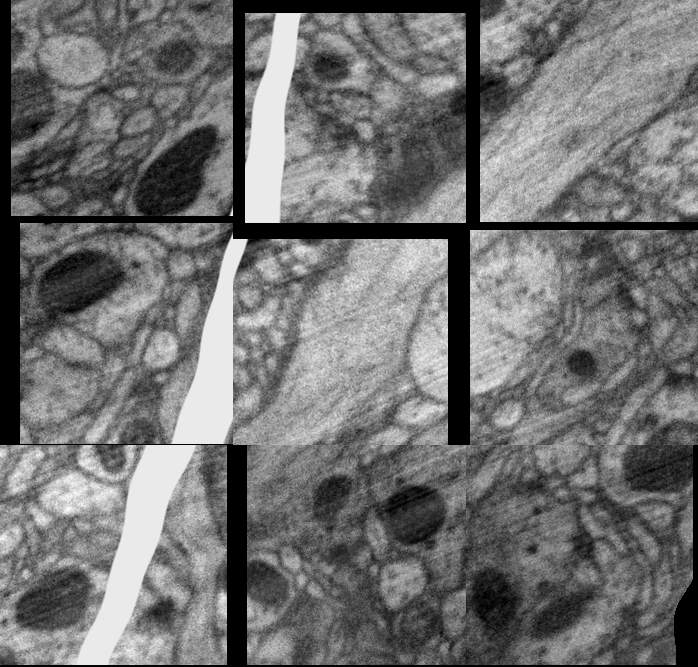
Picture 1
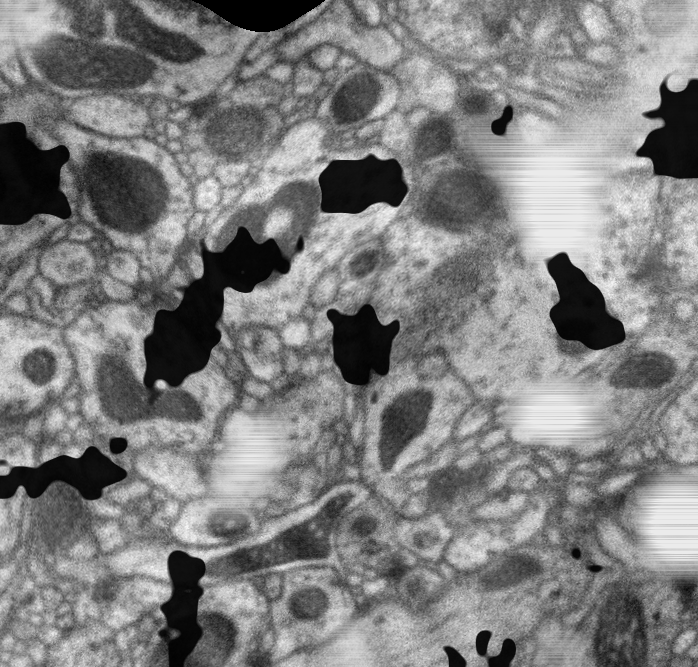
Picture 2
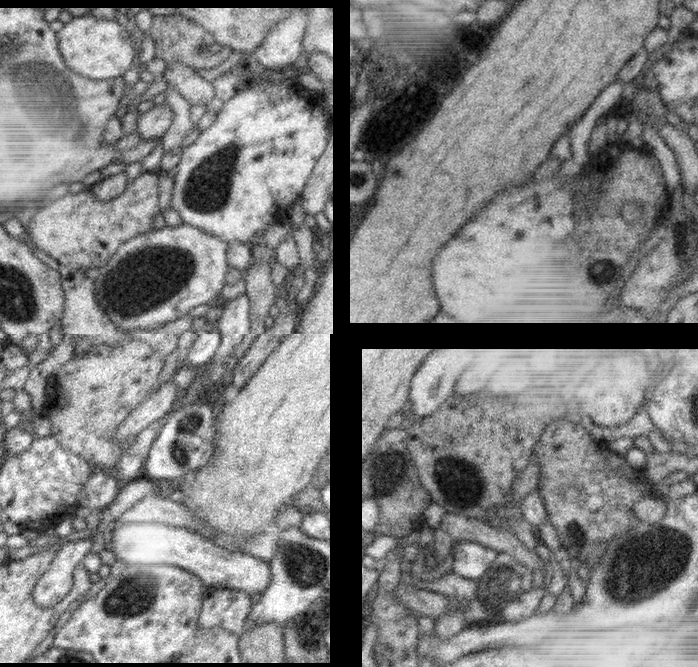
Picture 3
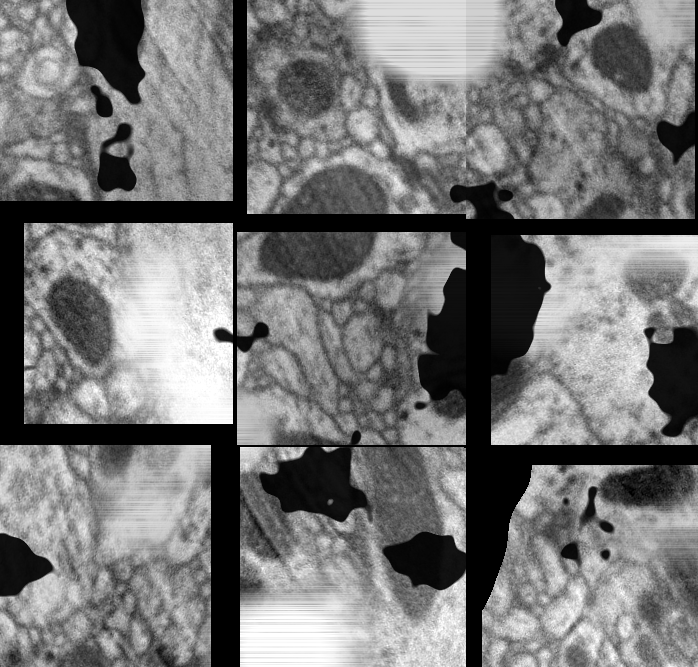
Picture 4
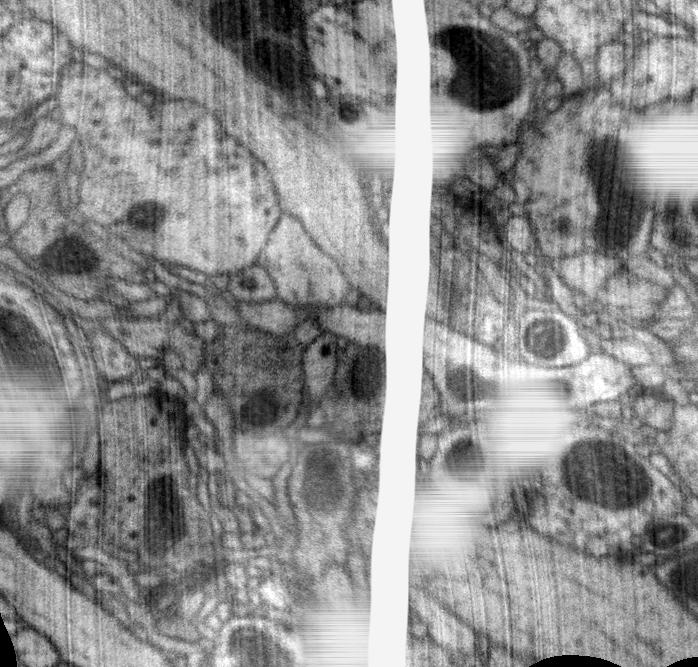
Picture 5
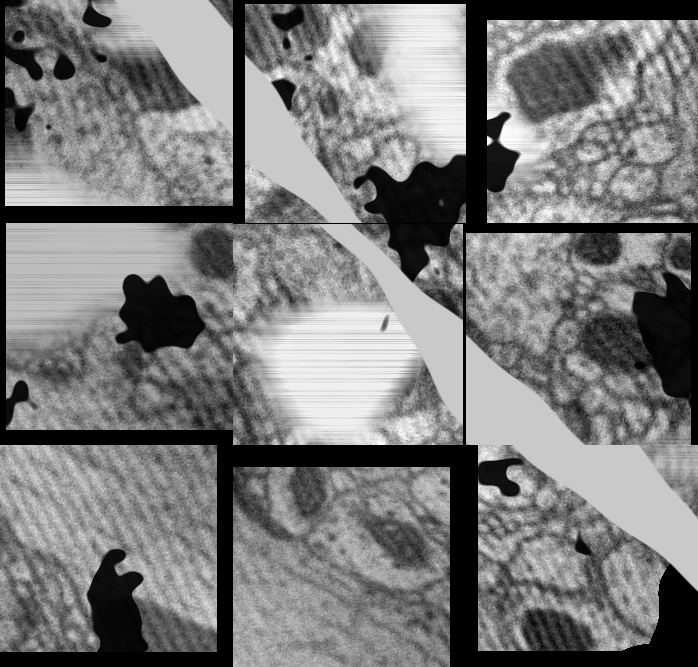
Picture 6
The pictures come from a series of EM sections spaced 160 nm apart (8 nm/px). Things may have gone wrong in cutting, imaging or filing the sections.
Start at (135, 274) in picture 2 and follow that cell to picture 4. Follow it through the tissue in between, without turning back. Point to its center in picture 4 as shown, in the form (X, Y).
(391, 285)

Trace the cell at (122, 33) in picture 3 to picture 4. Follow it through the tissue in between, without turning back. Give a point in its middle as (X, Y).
(258, 187)

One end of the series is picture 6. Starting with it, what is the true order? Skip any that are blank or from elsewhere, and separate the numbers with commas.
6, 4, 2, 5, 1, 3

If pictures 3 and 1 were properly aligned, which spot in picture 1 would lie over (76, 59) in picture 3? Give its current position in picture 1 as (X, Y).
(54, 67)

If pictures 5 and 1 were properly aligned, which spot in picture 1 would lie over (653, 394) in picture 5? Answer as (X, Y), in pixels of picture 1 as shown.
(14, 509)

